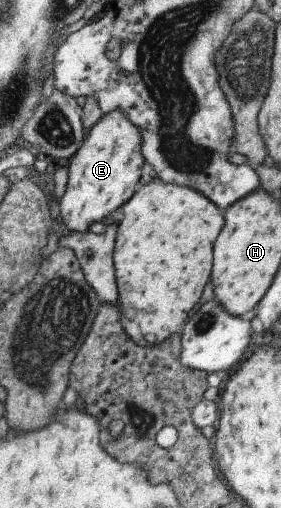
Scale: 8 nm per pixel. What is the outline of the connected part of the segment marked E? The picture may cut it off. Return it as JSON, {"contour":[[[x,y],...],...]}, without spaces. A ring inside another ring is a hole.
{"contour":[[[120,110],[103,114],[82,139],[68,163],[68,178],[58,204],[59,218],[71,232],[86,232],[92,222],[114,215],[137,189],[144,158],[140,152],[140,132]]]}

